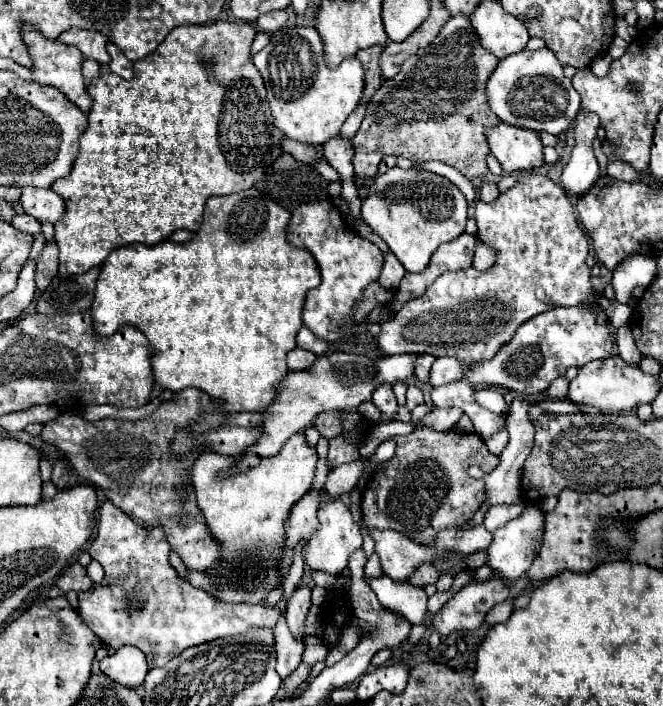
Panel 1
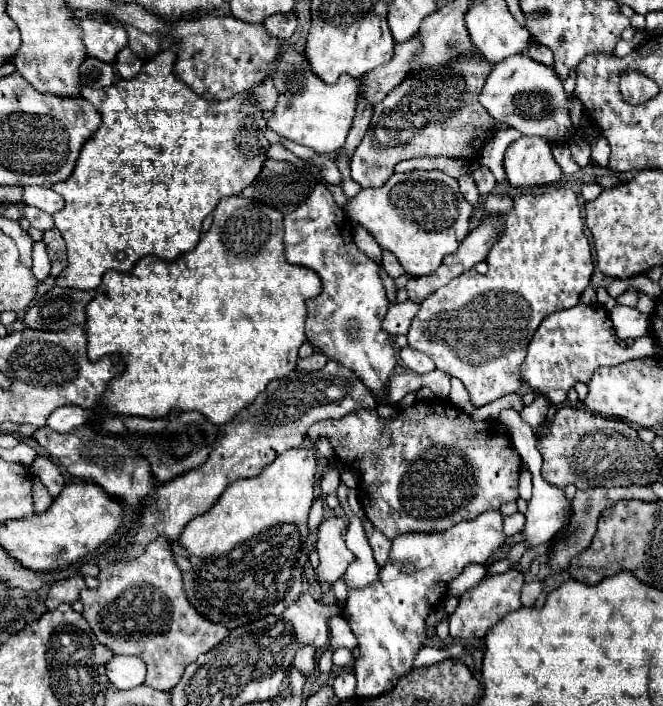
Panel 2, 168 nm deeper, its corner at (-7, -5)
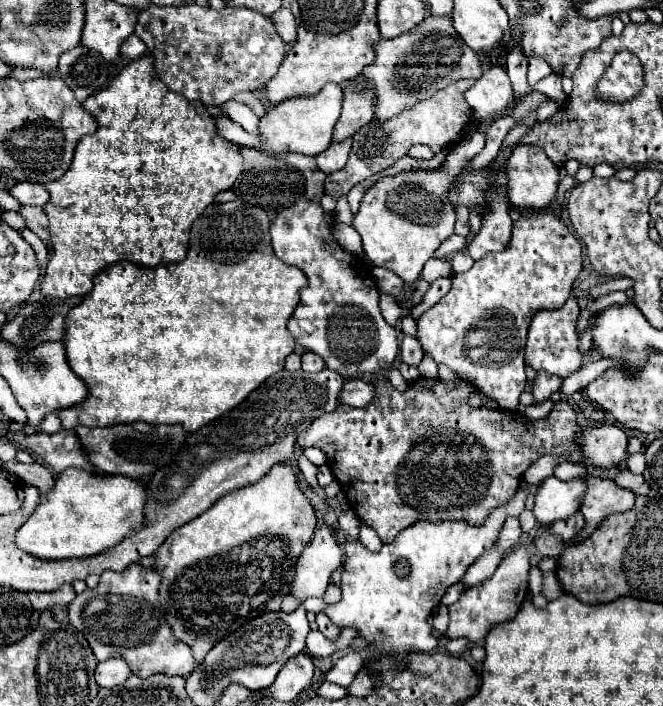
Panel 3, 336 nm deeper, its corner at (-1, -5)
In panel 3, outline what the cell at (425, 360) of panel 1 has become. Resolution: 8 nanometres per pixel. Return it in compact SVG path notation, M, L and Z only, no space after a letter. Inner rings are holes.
M404 337L402 339L402 345L400 345L400 359L406 363L406 365L412 365L412 367L418 367L420 361L422 361L424 353L422 353L422 347L418 347L418 341L414 337Z

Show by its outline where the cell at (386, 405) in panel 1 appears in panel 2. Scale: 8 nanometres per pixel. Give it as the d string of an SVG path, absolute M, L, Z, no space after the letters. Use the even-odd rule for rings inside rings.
M318 183L308 197L306 203L302 203L296 211L288 213L284 217L284 255L292 265L310 267L318 273L322 281L322 293L316 299L306 301L306 339L312 347L322 351L328 359L338 361L340 365L352 369L356 377L368 385L372 391L380 391L388 385L388 377L392 375L392 369L396 367L396 349L392 337L382 329L382 319L386 317L386 311L390 307L386 299L386 291L382 285L382 279L378 275L378 265L368 259L354 243L350 223L344 215L344 209L338 207L332 199L332 193L326 185Z

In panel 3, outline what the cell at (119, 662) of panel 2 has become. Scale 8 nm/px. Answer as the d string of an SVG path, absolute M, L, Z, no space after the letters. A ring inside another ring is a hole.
M122 657L106 659L106 661L98 663L98 667L96 667L96 683L100 687L122 685L130 675L132 675L132 671Z

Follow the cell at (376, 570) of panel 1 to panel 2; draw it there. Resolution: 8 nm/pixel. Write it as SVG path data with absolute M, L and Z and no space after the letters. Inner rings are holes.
M364 519L364 533L368 537L368 543L372 545L372 551L374 551L374 559L376 563L382 567L388 559L388 553L390 553L390 539L386 539L382 533L378 533L378 529L368 521Z

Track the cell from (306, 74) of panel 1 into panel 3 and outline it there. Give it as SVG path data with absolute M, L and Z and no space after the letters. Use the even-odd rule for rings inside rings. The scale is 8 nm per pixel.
M328 83L318 95L284 99L278 105L270 107L268 113L260 119L258 127L262 133L262 147L272 157L282 151L294 151L316 157L332 143L332 133L340 117L340 109L342 109L342 87L338 83Z

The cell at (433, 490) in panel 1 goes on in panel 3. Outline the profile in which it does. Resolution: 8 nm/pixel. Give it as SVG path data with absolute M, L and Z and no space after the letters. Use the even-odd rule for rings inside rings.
M374 375L378 387L376 399L362 407L338 405L334 413L322 415L298 435L298 445L318 447L328 457L328 467L340 483L340 489L352 507L352 511L366 521L382 539L390 543L398 531L414 525L416 521L466 521L470 525L482 525L488 513L514 497L524 471L542 455L570 455L570 461L578 463L580 453L572 437L578 433L576 413L566 401L558 401L548 417L532 421L518 411L506 413L502 409L472 409L468 399L472 385L460 377L458 387L444 385L440 379L420 377L408 385L404 393L398 393L384 375Z

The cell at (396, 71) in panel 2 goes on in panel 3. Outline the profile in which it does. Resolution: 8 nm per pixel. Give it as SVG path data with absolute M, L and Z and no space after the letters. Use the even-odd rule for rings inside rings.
M362 75L346 81L342 89L344 89L344 105L342 105L342 115L334 129L334 141L342 141L354 135L362 125L372 121L378 105L376 91Z

